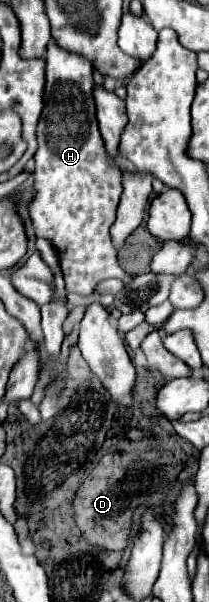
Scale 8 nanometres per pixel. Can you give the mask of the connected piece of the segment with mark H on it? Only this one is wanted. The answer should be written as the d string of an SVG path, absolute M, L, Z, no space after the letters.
M55 40L47 44L45 62L45 108L37 126L39 148L33 172L37 194L29 212L35 234L51 240L59 250L67 290L79 296L91 296L101 280L121 278L125 284L131 282L131 276L117 264L117 248L109 236L123 192L121 170L107 154L97 128L91 62L83 54L61 48Z

